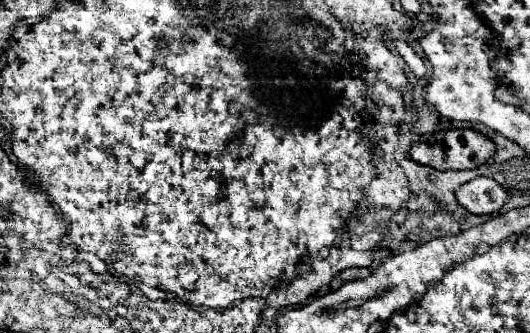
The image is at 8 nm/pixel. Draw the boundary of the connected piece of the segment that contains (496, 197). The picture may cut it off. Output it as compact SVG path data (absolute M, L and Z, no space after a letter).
M476 177L456 189L456 199L462 207L476 215L494 215L506 203L508 193L492 177Z

